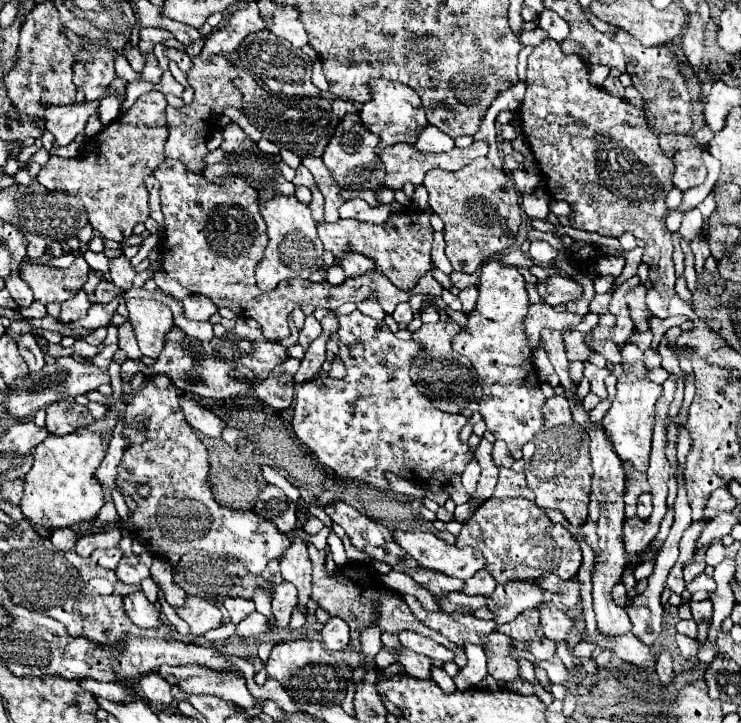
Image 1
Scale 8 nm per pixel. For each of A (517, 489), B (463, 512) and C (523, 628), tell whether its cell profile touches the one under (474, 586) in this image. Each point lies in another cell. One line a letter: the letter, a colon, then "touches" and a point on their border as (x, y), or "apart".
A: touches (491, 575)
B: apart
C: apart

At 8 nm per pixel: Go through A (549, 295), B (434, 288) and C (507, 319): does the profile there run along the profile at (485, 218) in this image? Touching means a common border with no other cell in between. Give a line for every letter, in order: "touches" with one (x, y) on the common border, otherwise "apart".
A: apart
B: apart
C: touches (487, 260)

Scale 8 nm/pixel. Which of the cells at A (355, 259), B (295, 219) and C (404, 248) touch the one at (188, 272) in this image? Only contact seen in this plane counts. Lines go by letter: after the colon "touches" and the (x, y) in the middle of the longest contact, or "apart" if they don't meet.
A: touches (360, 274)
B: touches (262, 256)
C: touches (391, 281)

